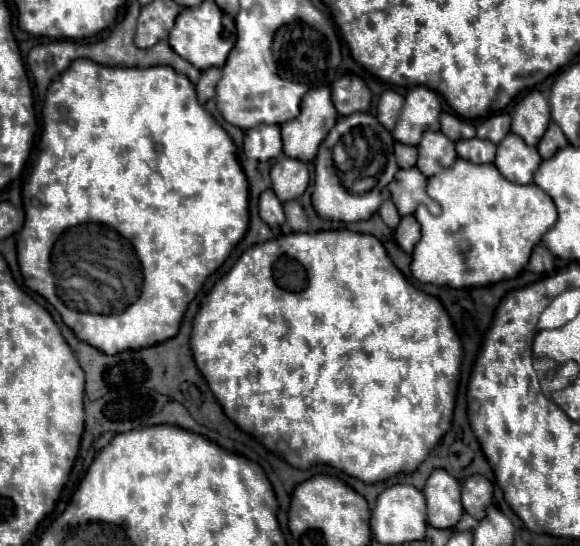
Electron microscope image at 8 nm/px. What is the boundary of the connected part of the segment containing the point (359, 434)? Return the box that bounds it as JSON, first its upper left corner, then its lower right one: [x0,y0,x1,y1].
[190,230,462,482]

